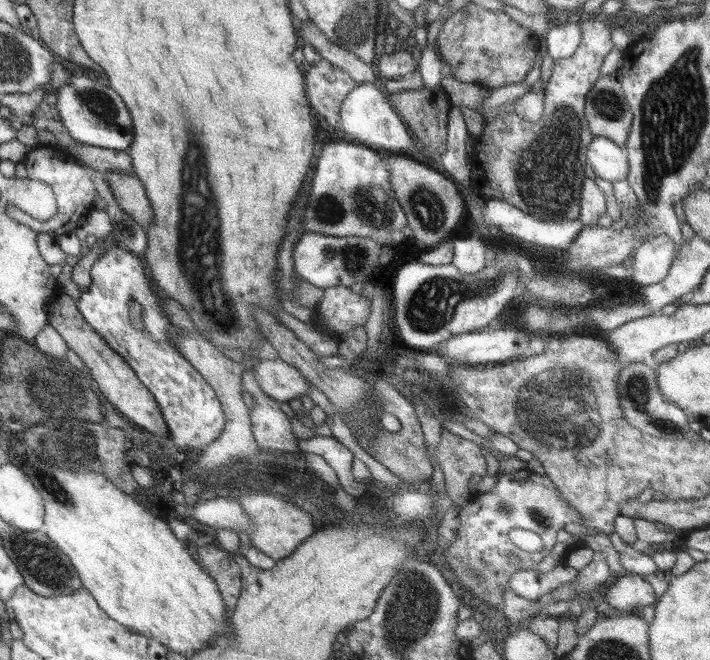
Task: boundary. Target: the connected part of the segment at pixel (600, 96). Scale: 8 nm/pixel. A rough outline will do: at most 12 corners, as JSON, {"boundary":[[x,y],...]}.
{"boundary":[[615,75],[587,94],[595,136],[624,148],[634,112]]}

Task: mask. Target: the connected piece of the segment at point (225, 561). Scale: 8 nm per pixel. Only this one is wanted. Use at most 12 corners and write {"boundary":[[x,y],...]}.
{"boundary":[[216,544],[198,545],[200,564],[233,608],[243,590],[238,564]]}

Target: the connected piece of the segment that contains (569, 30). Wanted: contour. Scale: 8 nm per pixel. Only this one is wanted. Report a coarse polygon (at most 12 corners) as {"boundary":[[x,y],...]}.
{"boundary":[[576,22],[550,25],[545,49],[554,61],[570,58],[582,40]]}

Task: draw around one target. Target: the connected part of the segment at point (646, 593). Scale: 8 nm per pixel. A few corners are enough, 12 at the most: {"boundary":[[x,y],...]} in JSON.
{"boundary":[[644,575],[617,576],[604,600],[640,613],[656,602]]}

